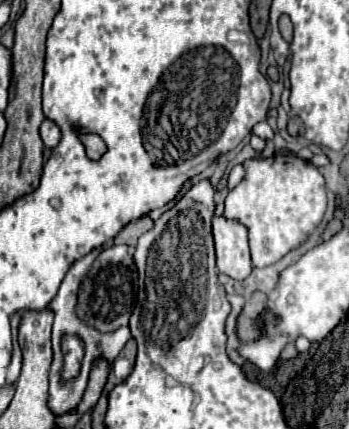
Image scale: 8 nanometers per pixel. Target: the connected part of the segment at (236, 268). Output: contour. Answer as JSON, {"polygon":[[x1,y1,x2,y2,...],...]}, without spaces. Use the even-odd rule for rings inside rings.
{"polygon":[[214,217,212,235,218,271,232,279,246,279,252,271,246,227,236,221,226,221,224,217]]}

